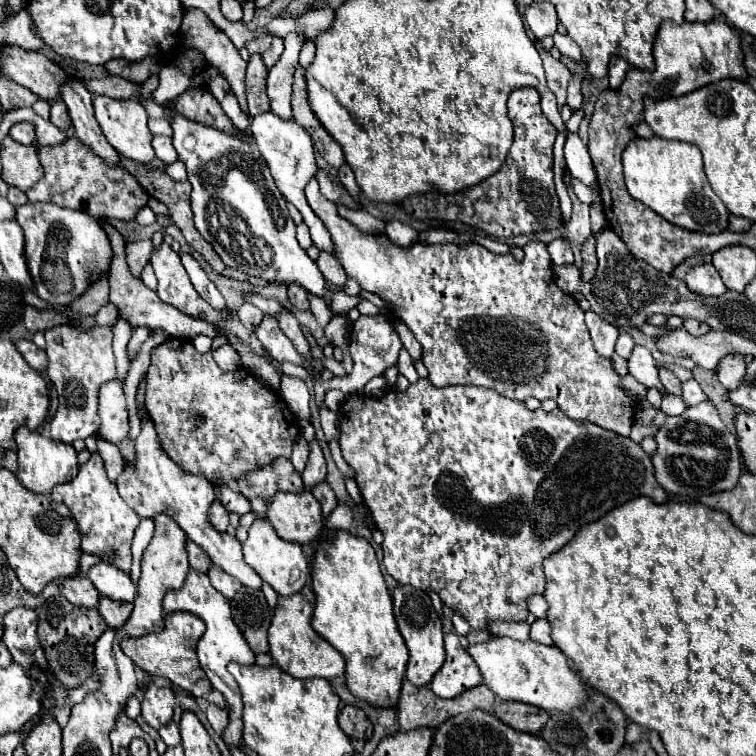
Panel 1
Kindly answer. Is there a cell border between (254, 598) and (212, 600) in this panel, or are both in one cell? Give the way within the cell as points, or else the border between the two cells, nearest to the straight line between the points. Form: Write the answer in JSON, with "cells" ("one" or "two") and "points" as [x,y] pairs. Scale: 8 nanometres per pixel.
{"cells":"two","points":[[230,599],[233,622],[235,622],[235,626],[241,631],[246,643],[256,655]]}

